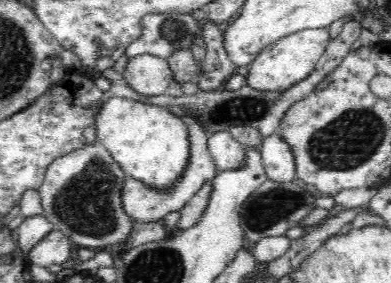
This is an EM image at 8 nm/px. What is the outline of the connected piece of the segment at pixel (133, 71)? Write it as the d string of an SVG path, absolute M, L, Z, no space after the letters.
M139 53L127 60L123 77L133 90L147 100L164 94L174 80L166 60L149 53Z

